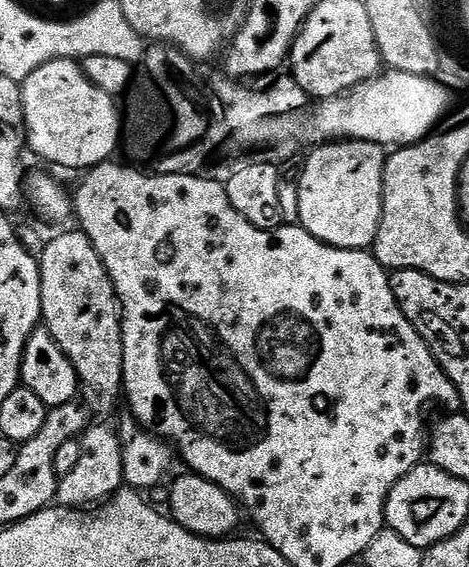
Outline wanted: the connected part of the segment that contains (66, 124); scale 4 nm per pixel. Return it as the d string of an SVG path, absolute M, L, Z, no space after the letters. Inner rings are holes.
M61 57L55 61L44 63L44 67L36 67L32 75L21 81L24 95L24 129L30 132L28 145L34 148L38 157L59 165L62 169L82 169L89 171L95 165L105 165L111 160L114 152L119 152L120 142L124 137L124 113L118 110L115 94L105 93L90 81L77 60Z

